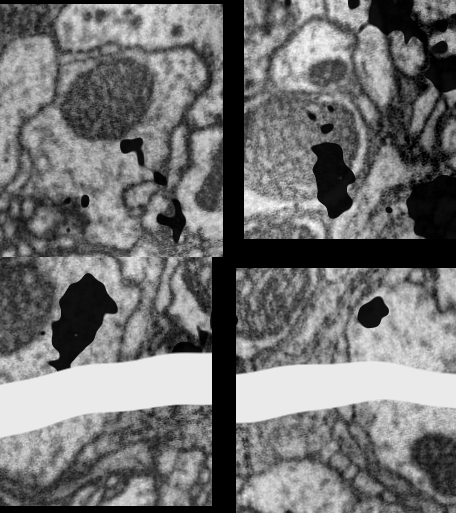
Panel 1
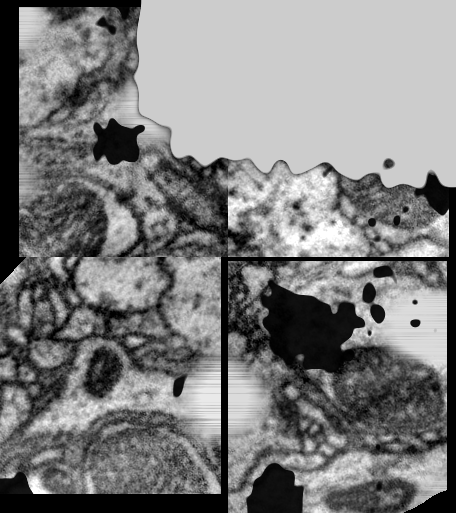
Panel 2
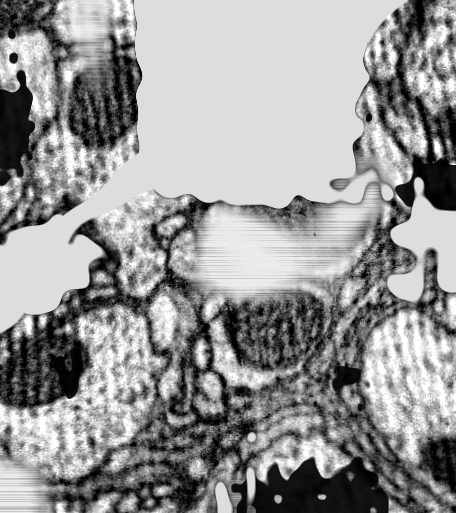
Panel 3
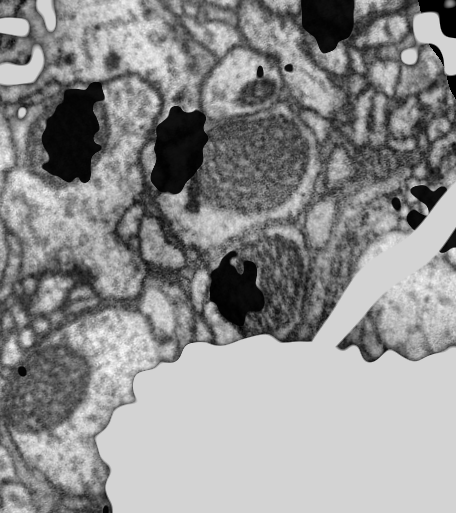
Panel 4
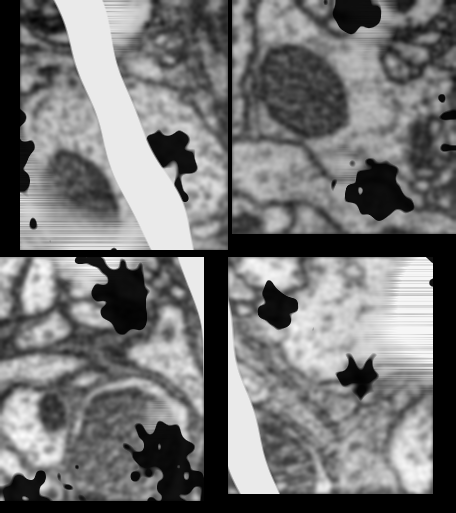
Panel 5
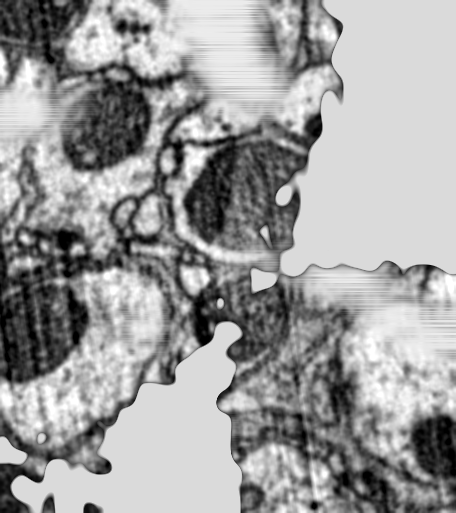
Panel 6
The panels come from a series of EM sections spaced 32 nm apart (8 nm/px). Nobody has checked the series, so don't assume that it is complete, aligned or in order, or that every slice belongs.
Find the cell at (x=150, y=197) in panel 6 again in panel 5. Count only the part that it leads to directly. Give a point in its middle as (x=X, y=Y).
(x=415, y=54)

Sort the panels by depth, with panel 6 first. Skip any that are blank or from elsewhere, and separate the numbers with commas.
6, 2, 5, 1, 4, 3

